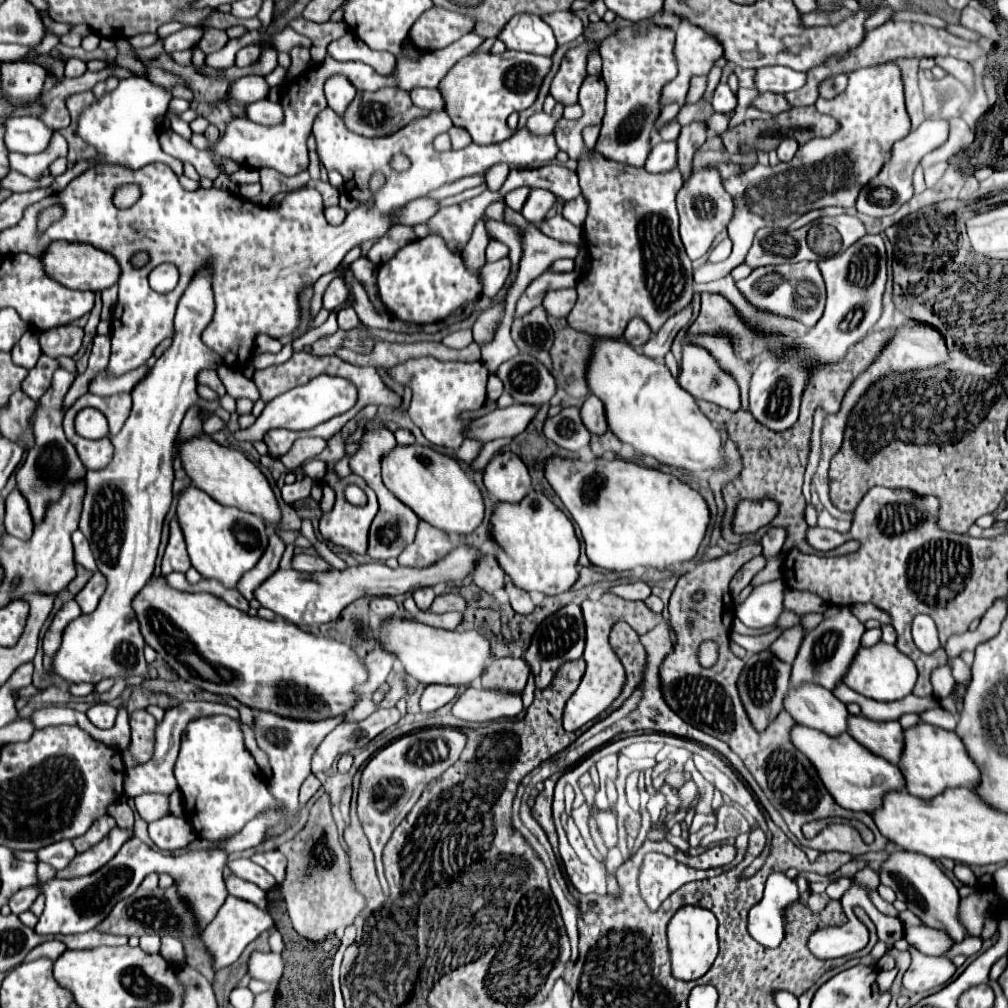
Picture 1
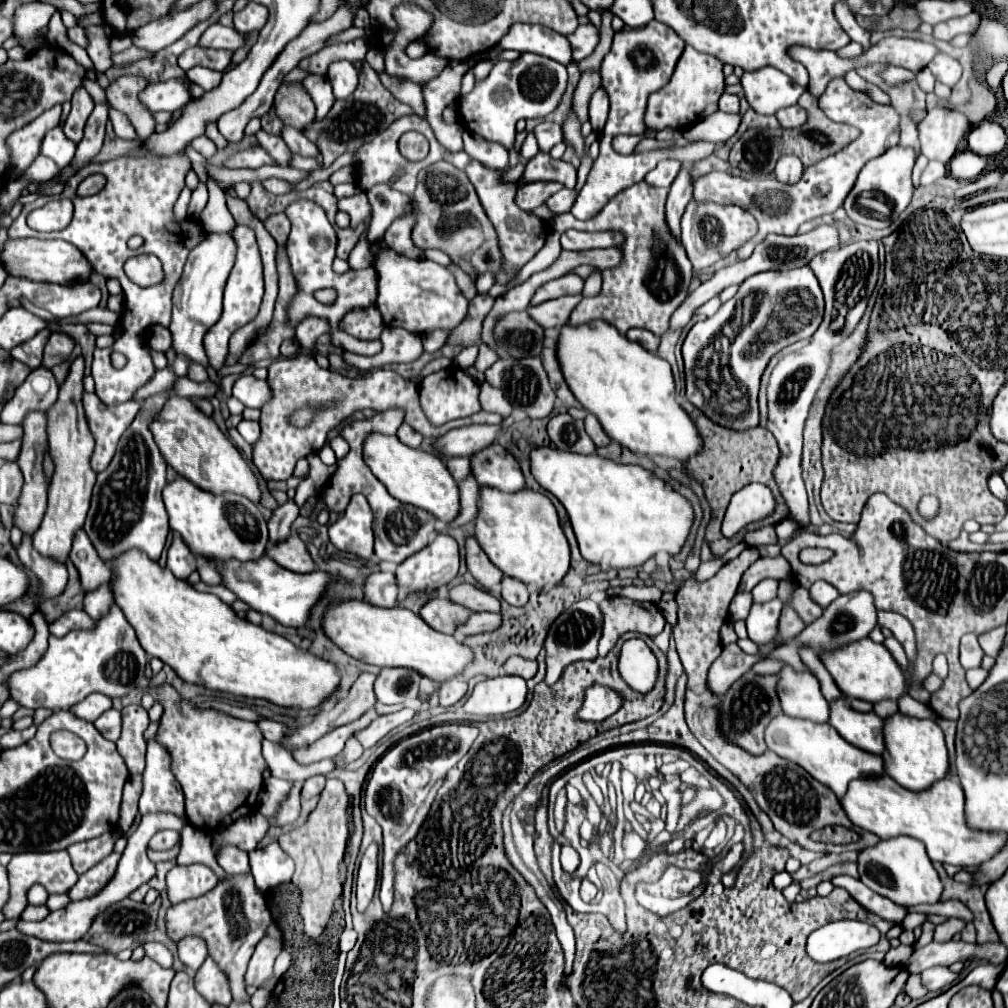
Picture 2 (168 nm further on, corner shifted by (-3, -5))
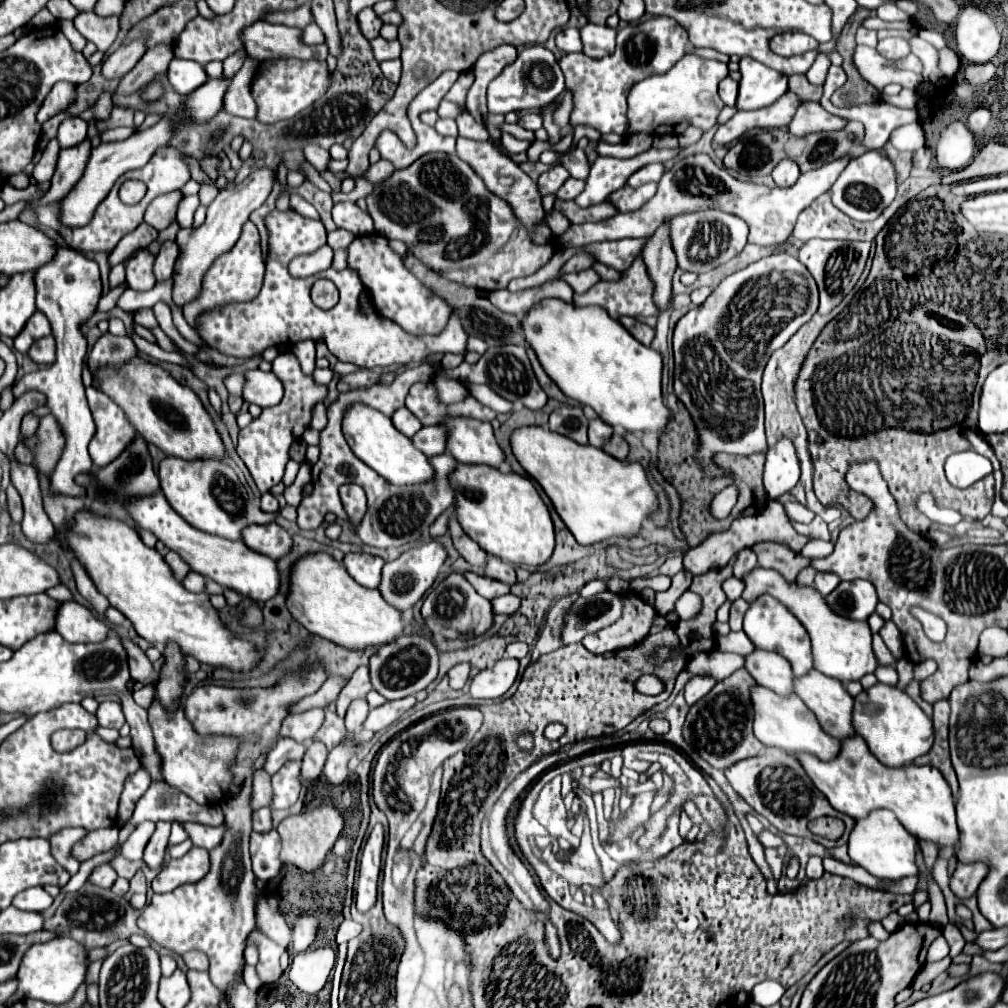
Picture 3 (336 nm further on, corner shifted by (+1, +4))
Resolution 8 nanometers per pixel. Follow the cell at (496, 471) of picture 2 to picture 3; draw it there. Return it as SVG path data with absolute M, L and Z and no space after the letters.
M446 420L440 424L450 428L450 440L446 440L446 452L456 456L462 464L488 464L498 468L504 462L504 452L500 450L492 424L478 420Z

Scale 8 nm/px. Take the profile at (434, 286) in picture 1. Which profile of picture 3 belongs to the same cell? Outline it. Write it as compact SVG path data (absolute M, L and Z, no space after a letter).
M380 234L370 236L356 236L348 252L348 268L356 270L360 276L364 288L370 292L374 300L374 308L380 316L396 322L404 332L410 332L414 336L426 336L426 334L438 334L446 328L450 318L450 306L436 294L432 294L404 264L402 256L394 254L388 248L388 240Z

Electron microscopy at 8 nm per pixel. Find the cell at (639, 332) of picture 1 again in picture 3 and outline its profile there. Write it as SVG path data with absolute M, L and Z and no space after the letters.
M622 316L620 322L622 322L622 326L624 326L638 342L642 342L644 346L650 346L650 342L654 340L654 330L652 330L650 326L646 326L644 322L640 322L640 320L636 320L636 318L630 318L630 316Z

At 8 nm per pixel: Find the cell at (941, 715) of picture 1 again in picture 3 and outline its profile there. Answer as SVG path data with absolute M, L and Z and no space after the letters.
M878 664L878 668L874 670L874 676L878 678L878 682L884 682L888 686L896 686L898 684L898 674L894 666L882 666Z

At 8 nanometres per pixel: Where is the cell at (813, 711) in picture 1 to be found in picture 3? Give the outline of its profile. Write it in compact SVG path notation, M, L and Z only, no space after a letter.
M754 650L748 656L744 656L746 660L746 672L750 672L750 676L754 676L754 680L760 686L766 686L782 696L792 694L792 668L788 664L786 658L782 658L776 652L766 652L766 650Z

